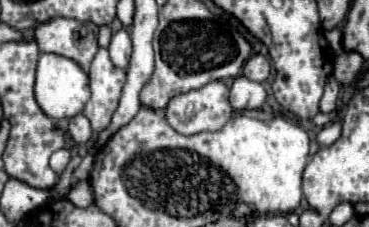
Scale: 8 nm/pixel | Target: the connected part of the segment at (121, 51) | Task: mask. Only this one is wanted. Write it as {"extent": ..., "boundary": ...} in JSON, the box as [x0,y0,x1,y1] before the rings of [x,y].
{"extent":[109,29,131,69],"boundary":[[[119,29],[117,33],[113,33],[111,43],[109,43],[109,57],[113,61],[115,67],[125,69],[129,65],[129,57],[131,57],[131,37],[125,29]]]}

